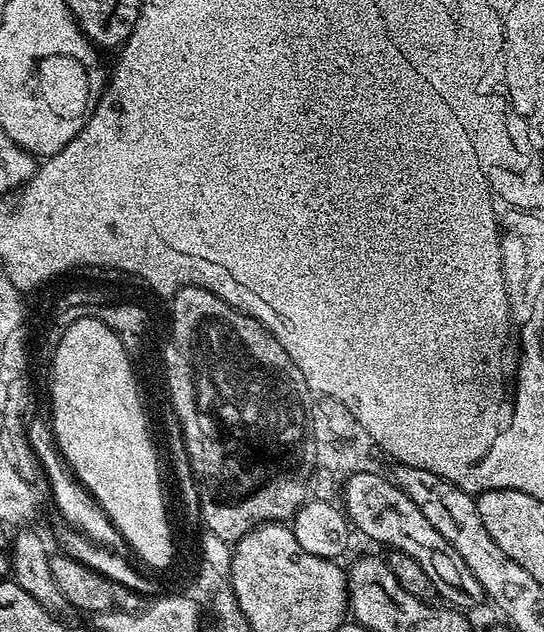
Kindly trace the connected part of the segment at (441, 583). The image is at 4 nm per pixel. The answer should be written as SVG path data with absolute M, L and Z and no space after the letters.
M378 471L355 472L343 486L343 508L354 526L354 529L384 544L387 550L404 552L421 566L422 570L432 579L436 593L444 596L448 605L460 610L470 610L477 602L484 599L483 587L477 578L473 578L473 570L465 566L465 558L429 526L429 518L417 510L415 503L401 491L394 479L378 476Z

